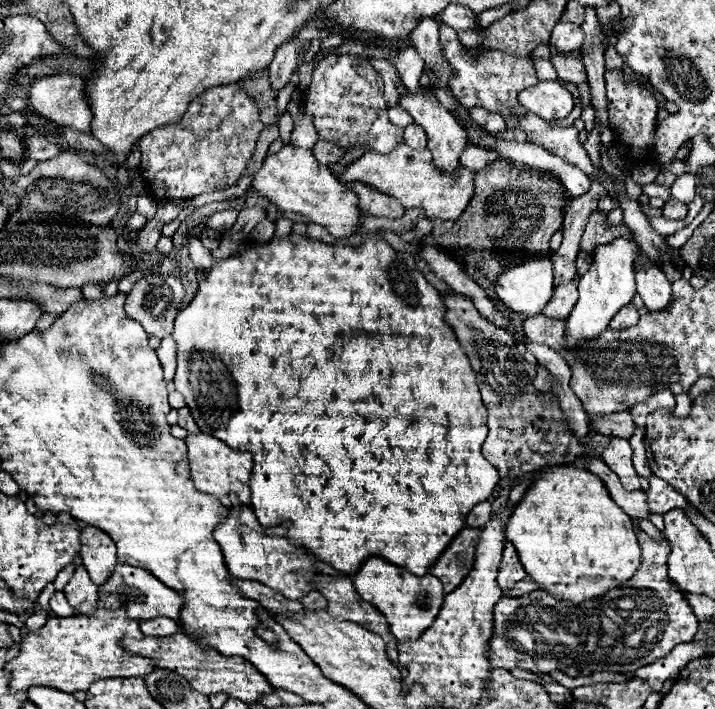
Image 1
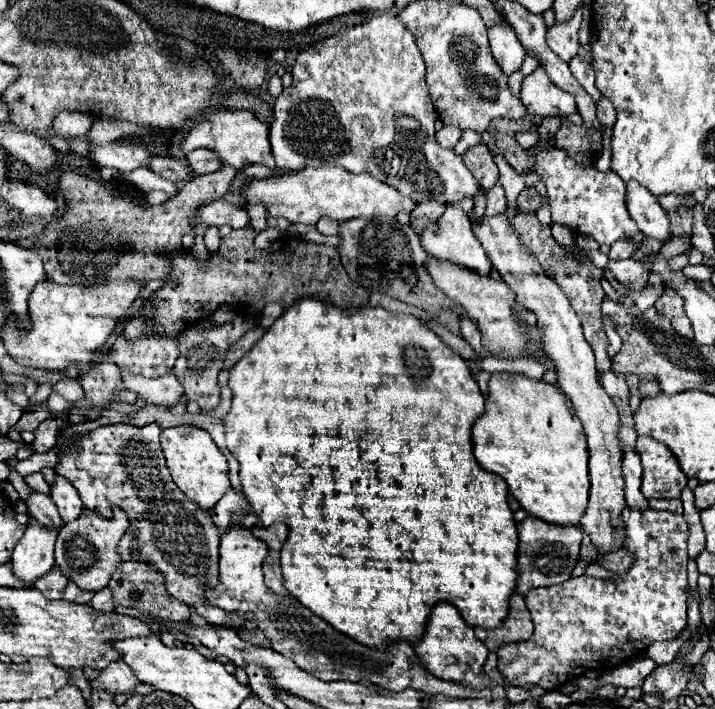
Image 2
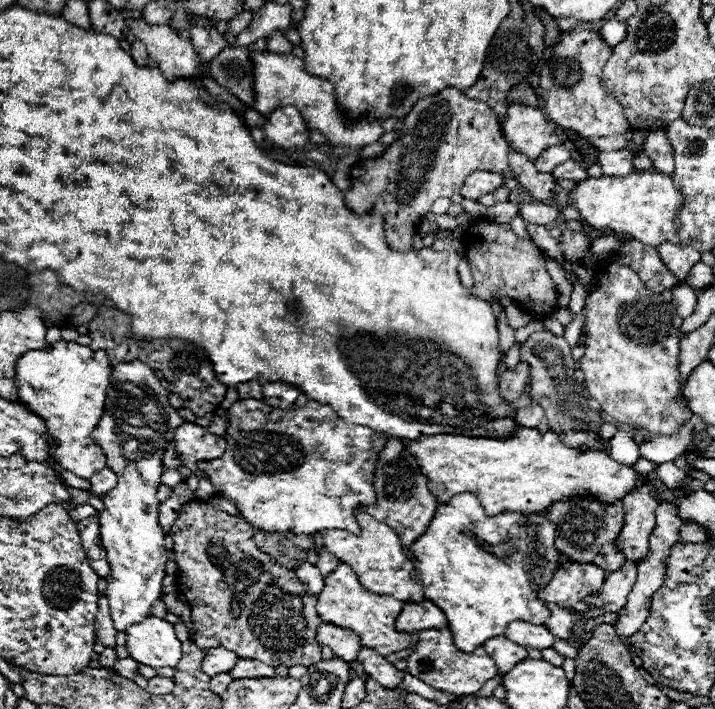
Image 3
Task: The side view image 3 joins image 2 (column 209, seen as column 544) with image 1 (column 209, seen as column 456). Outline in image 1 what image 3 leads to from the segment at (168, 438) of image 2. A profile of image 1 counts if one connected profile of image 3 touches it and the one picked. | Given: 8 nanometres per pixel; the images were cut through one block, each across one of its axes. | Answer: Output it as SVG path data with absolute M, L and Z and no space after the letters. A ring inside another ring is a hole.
M204 432L188 434L186 444L188 444L190 472L192 472L194 484L200 492L220 498L224 506L230 506L230 500L228 500L230 492L234 492L240 498L240 502L250 504L248 478L252 474L252 456L248 452L236 452L236 450L228 448L224 442L220 442L218 438L212 438Z

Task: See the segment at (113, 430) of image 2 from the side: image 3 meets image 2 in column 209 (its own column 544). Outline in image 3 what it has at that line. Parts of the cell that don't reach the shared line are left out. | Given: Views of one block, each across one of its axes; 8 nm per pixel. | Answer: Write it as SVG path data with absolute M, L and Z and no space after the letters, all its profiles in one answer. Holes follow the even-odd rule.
M470 492L456 494L448 502L438 504L432 522L410 546L410 552L414 556L416 572L420 572L424 594L446 614L448 630L452 632L458 650L472 652L488 638L504 636L504 630L512 620L526 620L532 624L544 624L548 620L550 612L546 604L538 600L538 592L548 586L558 568L560 552L556 550L554 540L556 528L544 512L500 512L498 516L486 516L478 496ZM484 544L492 550L486 550Z

